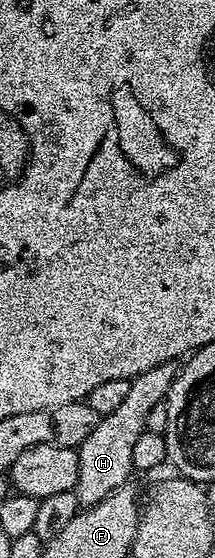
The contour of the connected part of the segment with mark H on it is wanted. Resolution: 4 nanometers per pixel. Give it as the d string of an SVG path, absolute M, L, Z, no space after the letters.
M163 362L159 366L151 366L151 370L143 370L143 374L134 376L129 381L129 389L123 403L111 410L111 414L98 419L95 430L77 449L79 458L79 478L77 479L77 503L81 506L103 502L115 490L126 487L130 483L129 475L135 469L131 462L131 446L139 439L139 434L147 430L145 424L153 411L162 407L165 395L171 390L171 382L175 382L178 365L174 362Z

